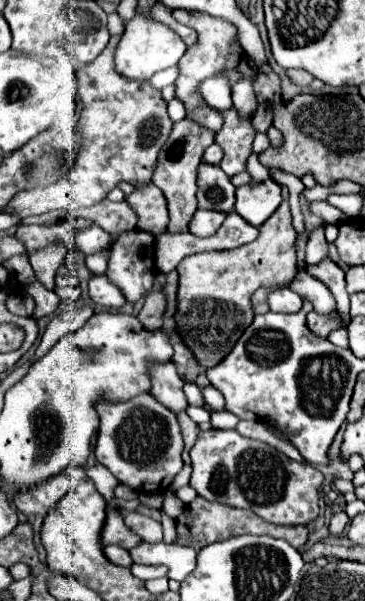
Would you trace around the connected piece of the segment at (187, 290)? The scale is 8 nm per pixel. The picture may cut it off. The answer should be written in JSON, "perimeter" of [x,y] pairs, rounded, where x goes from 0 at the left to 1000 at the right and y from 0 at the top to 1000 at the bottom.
{"perimeter":[[[778,333],[756,353],[712,376],[712,389],[696,403],[647,416],[553,419],[510,426],[488,439],[493,479],[488,479],[488,549],[510,576],[537,589],[553,612],[581,612],[608,599],[690,539],[690,489],[718,476],[784,473],[816,456],[811,443],[811,386],[800,376],[800,356],[789,333]]]}

